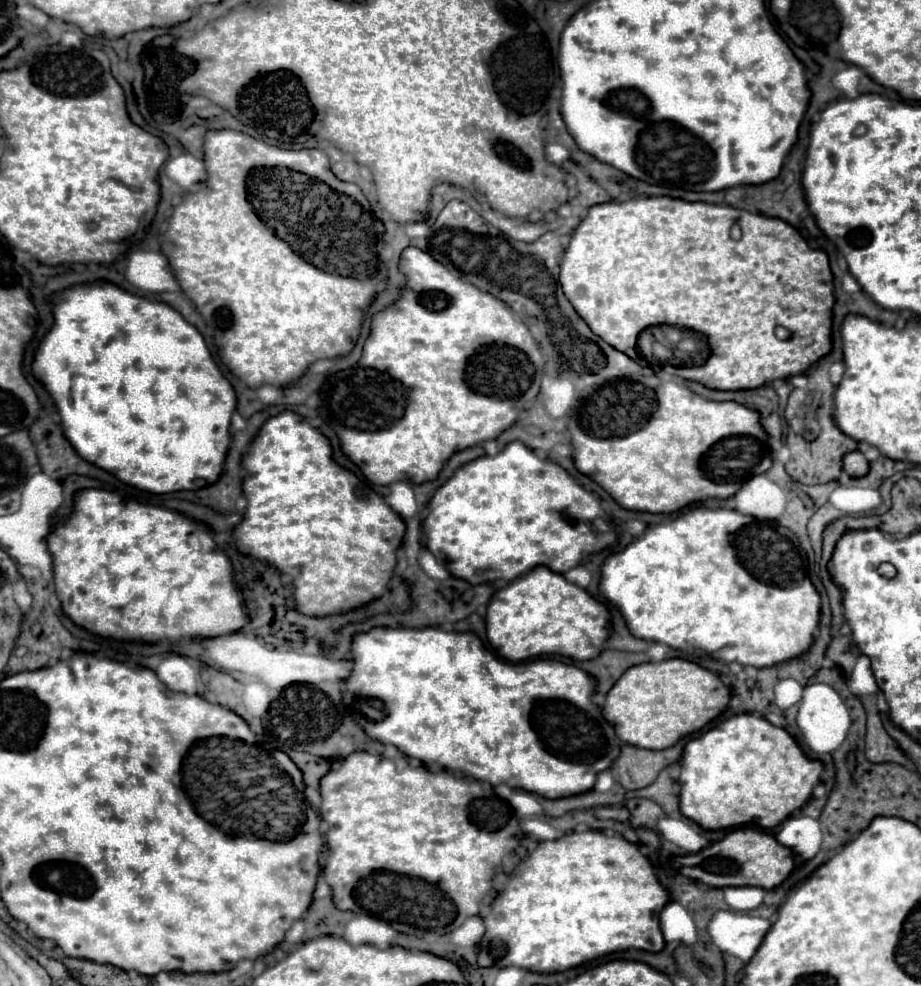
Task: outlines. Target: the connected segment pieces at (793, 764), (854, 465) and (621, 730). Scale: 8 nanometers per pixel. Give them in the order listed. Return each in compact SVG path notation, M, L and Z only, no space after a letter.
M737 714L709 728L685 746L679 776L681 814L697 822L703 830L725 830L747 822L761 828L775 828L811 798L813 788L819 784L821 772L823 764L807 758L799 744L783 728L777 728L765 718L753 714Z
M855 450L855 452L845 454L845 458L843 458L843 470L851 478L861 478L861 476L869 474L869 462L865 460L865 456L859 450Z
M671 658L665 662L647 662L629 668L609 690L603 714L615 726L617 736L627 744L663 750L675 746L683 736L701 730L705 724L723 714L729 700L731 690L715 672L683 658Z

